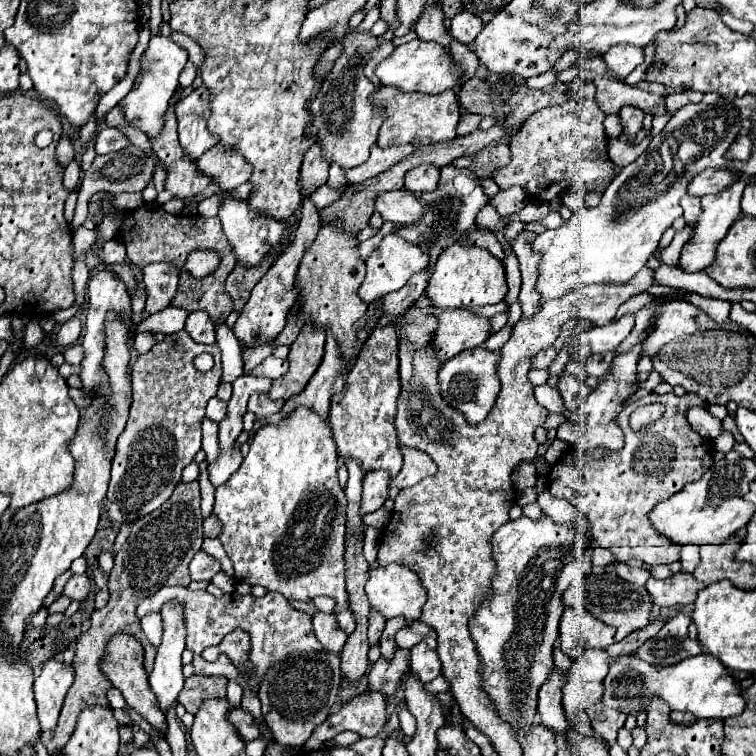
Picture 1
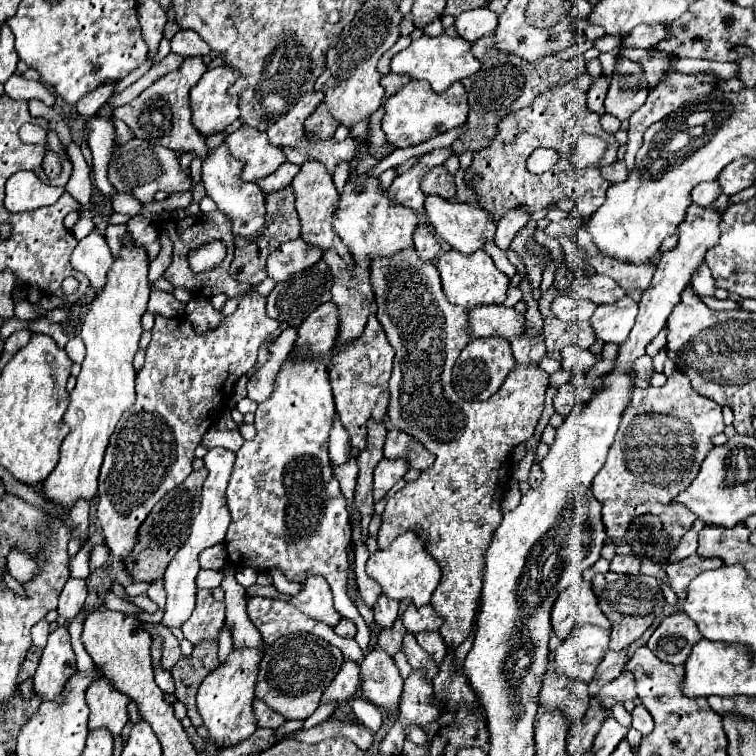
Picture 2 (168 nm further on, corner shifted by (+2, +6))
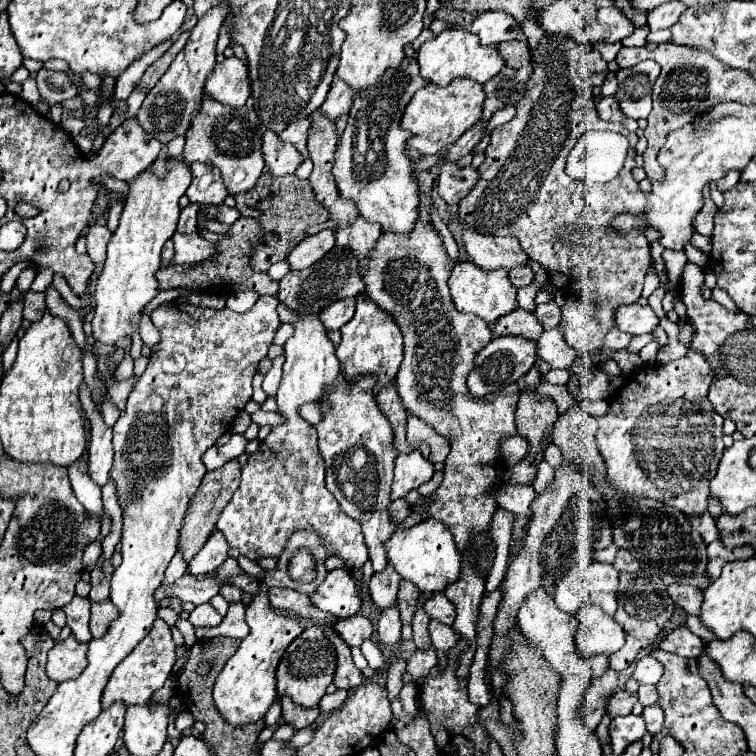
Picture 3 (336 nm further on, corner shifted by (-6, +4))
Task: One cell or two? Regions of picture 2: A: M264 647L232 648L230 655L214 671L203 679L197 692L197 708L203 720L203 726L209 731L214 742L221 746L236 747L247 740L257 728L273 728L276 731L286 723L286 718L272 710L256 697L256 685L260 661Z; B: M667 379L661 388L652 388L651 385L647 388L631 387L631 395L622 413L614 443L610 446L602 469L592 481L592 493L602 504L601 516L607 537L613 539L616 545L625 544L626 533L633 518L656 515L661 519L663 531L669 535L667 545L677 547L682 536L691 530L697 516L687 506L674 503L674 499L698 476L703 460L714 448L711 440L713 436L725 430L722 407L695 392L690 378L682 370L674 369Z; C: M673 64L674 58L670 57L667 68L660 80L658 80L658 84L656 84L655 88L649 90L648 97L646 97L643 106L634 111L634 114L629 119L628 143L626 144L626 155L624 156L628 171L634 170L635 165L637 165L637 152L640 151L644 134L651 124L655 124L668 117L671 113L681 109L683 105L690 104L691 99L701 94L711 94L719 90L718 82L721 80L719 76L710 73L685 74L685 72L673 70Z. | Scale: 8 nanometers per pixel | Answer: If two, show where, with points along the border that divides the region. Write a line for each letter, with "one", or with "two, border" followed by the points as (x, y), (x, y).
A: two, border (256, 699), (252, 702), (252, 711), (257, 727)
B: one
C: one

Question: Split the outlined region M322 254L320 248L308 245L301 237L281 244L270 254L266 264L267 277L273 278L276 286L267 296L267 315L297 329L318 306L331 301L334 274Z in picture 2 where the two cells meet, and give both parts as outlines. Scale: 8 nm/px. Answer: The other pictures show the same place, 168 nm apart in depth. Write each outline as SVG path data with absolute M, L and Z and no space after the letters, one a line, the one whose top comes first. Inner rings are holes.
M301 237L285 242L267 258L267 277L273 278L276 283L283 282L295 272L313 266L322 259L322 254L320 248L308 245Z
M324 259L318 260L313 266L295 272L290 279L276 283L272 292L267 296L266 311L274 320L286 322L288 326L299 328L304 319L312 314L318 306L332 299L331 288L334 274Z

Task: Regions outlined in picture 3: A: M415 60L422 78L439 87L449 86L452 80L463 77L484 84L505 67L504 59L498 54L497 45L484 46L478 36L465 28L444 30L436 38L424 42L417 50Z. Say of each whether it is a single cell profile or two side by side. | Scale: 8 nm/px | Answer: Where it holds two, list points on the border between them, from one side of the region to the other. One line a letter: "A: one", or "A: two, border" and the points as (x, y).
A: one

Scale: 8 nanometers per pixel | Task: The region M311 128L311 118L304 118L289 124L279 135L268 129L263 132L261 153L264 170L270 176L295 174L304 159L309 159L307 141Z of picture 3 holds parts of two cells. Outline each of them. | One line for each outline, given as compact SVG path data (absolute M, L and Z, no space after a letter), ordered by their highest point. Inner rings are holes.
M311 118L296 120L284 129L279 138L281 142L288 142L298 149L304 159L309 159L309 150L307 150L307 141L311 134Z
M266 129L262 135L261 153L265 163L265 171L270 176L282 177L295 174L304 158L294 145L281 142L279 135Z

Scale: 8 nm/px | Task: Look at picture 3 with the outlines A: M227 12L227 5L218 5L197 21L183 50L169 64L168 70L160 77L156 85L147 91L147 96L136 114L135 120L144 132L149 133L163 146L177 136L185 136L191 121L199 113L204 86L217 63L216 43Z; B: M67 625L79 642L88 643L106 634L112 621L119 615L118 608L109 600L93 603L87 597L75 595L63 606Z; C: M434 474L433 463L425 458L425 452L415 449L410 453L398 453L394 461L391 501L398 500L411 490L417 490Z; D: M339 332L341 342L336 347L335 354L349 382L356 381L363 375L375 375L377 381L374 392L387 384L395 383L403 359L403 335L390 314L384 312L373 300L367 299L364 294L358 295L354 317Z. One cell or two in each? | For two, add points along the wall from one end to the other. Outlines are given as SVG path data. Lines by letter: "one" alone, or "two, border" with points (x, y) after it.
A: one
B: two, border (92, 602), (90, 604), (90, 617), (88, 620), (88, 628), (92, 639)
C: one
D: one

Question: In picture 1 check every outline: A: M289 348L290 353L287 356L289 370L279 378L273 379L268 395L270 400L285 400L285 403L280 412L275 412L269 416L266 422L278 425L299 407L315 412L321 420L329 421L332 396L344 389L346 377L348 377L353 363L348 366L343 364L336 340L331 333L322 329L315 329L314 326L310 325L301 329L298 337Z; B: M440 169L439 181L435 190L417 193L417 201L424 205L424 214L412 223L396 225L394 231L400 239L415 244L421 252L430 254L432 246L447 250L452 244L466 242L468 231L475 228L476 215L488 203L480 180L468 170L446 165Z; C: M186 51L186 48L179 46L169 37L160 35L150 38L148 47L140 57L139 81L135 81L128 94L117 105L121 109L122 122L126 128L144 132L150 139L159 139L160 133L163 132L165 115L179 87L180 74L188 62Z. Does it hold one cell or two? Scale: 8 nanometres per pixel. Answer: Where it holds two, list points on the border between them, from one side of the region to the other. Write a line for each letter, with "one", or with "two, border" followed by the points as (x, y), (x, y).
A: two, border (327, 332), (321, 360), (315, 371), (303, 390), (285, 401)
B: one
C: one

